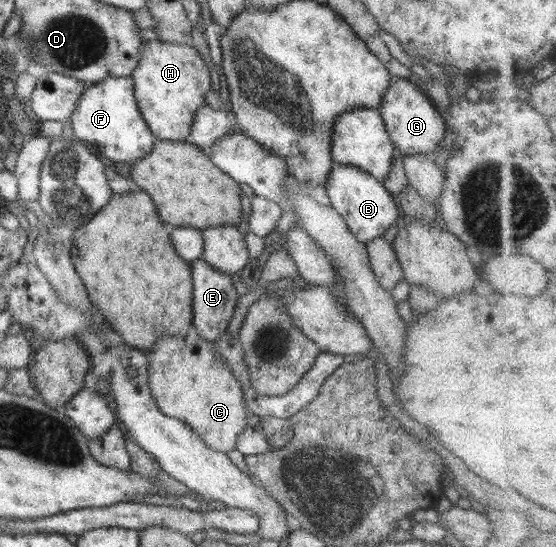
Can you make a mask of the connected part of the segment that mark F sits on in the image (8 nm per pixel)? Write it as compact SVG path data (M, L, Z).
M108 77L84 88L68 118L72 139L79 140L113 162L134 163L146 157L156 139L144 122L133 95L130 77Z

